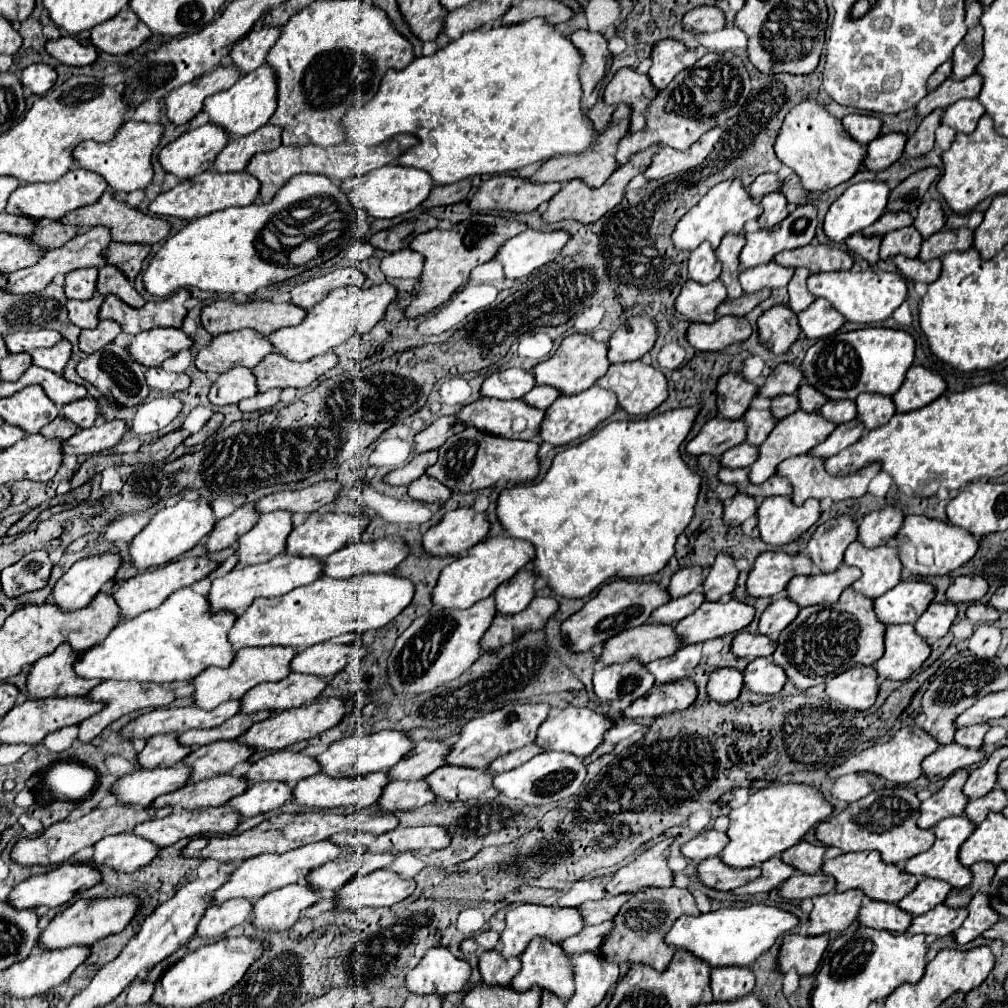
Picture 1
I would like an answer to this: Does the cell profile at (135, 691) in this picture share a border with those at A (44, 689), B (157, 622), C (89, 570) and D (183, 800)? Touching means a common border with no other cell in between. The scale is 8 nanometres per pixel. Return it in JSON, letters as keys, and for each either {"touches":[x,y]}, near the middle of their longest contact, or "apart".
{"A":{"touches":[93,688]},"B":{"touches":[135,681]},"C":"apart","D":"apart"}

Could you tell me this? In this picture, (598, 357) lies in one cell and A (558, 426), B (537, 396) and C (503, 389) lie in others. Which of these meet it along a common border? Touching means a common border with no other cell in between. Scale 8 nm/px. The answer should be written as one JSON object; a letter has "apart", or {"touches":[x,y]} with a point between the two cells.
{"A":{"touches":[579,392]},"B":{"touches":[551,387]},"C":{"touches":[534,377]}}

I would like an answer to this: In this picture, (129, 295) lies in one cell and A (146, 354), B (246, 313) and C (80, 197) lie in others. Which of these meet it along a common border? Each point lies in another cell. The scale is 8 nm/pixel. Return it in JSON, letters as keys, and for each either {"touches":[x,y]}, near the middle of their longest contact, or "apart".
{"A":"apart","B":"apart","C":"apart"}

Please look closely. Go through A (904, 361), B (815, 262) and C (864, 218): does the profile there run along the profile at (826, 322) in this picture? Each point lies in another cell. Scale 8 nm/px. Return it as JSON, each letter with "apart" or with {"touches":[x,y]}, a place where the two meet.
{"A":{"touches":[828,335]},"B":"apart","C":"apart"}

